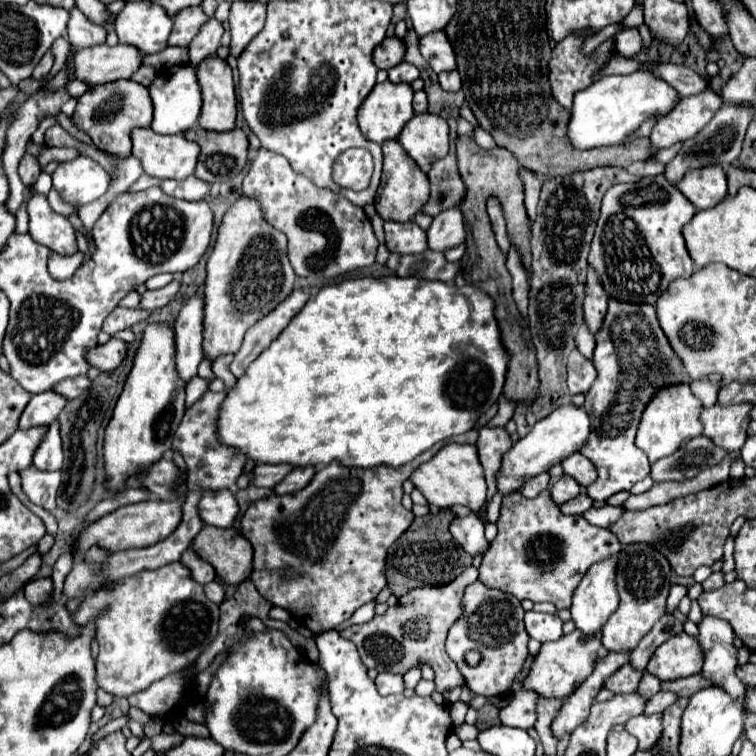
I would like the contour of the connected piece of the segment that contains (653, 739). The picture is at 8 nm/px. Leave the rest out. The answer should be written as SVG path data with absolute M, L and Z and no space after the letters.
M661 714L635 716L625 724L625 730L639 740L639 750L649 750L653 748L653 744L657 744L657 738L661 738Z

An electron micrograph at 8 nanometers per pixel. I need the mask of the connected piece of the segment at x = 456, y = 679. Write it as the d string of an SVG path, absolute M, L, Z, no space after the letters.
M469 566L457 580L447 586L415 588L401 596L395 606L389 606L383 616L375 616L373 620L359 626L349 626L339 634L357 646L359 656L367 668L375 668L377 672L405 674L411 668L421 668L421 664L429 664L435 670L437 692L443 692L445 688L455 688L463 684L463 676L445 652L445 638L451 624L461 618L461 598L465 586L475 582L477 574L479 572Z

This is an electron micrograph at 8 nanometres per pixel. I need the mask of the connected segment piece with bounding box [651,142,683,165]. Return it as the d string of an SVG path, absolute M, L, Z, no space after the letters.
M678 142L675 145L673 145L670 148L665 148L665 149L659 149L653 154L651 157L651 160L655 160L658 162L661 162L662 164L666 165L669 163L679 152L679 150L682 147L683 142Z

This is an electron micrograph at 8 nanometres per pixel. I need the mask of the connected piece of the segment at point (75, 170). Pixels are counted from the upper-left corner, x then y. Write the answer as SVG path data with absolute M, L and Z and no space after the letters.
M89 156L63 162L53 172L53 188L71 206L85 206L107 192L109 174Z

